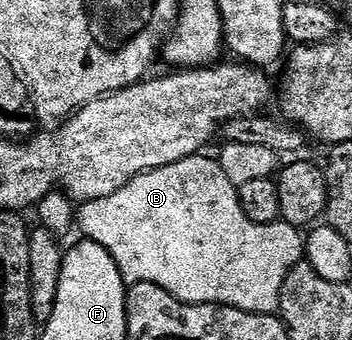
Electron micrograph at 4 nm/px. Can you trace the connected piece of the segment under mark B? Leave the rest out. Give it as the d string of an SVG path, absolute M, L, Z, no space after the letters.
M202 153L189 155L186 159L176 161L172 165L164 165L155 171L145 171L142 175L137 175L132 181L128 181L128 185L124 185L124 189L116 189L116 193L112 193L112 197L100 197L96 201L81 204L76 215L77 226L80 231L82 227L83 232L81 234L85 238L92 240L96 245L104 245L104 249L108 249L108 253L112 253L112 261L116 261L116 265L127 284L151 283L152 285L160 285L160 289L172 293L172 297L176 297L185 303L219 303L225 307L244 309L248 313L273 315L278 311L282 286L288 277L288 273L297 263L303 262L303 232L292 226L291 223L281 221L257 223L248 218L238 200L238 188L232 185L232 181L228 181L228 177L224 177L224 169L220 169L217 158L205 159L204 156L205 154Z

